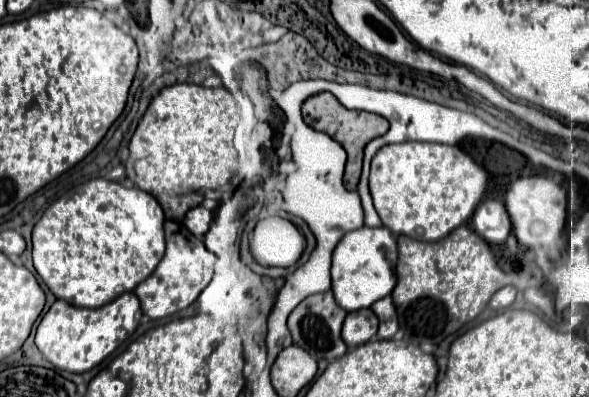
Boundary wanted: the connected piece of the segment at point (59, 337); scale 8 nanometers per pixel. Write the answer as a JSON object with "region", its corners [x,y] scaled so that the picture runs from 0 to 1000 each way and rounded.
{"region":[[[211,738],[197,758],[187,758],[183,768],[166,778],[139,778],[98,753],[71,798],[61,829],[61,874],[95,929],[143,940],[163,924],[204,864],[211,864],[231,834],[238,798],[241,778],[228,738]]]}

